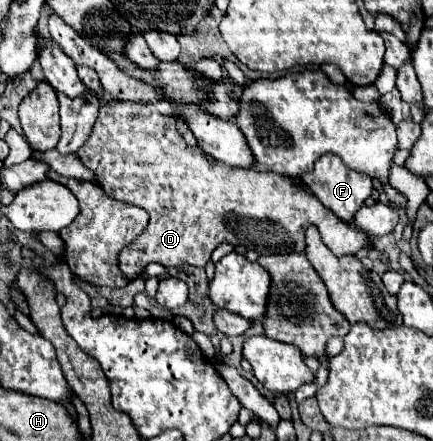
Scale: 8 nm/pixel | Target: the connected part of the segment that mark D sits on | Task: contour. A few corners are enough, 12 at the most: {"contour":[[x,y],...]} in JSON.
{"contour":[[104,101],[78,159],[150,215],[118,253],[204,267],[222,243],[338,257],[368,243],[286,175],[186,145],[154,103]]}

